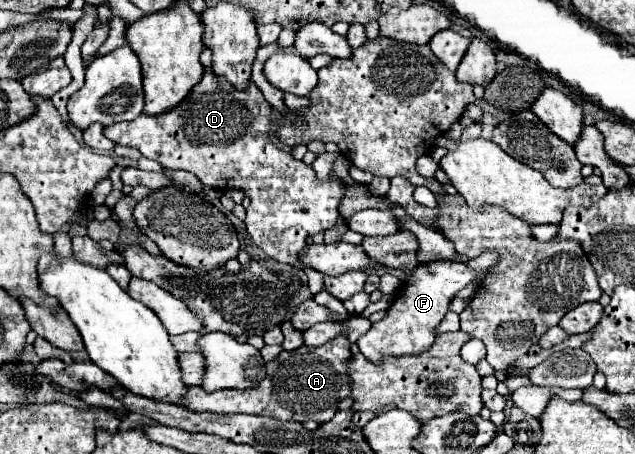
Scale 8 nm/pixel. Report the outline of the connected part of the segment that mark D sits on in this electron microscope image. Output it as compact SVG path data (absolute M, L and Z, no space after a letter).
M205 68L203 78L197 82L197 86L193 86L189 96L173 110L167 110L157 116L139 114L131 122L117 122L117 124L105 126L103 132L115 144L133 146L145 158L159 162L163 168L193 172L201 180L201 184L207 188L213 188L213 190L241 188L251 201L246 209L244 220L251 240L269 258L303 268L299 254L307 248L307 242L305 242L307 236L315 236L317 232L325 232L335 226L339 218L339 204L345 196L347 184L339 180L337 176L319 180L311 166L307 166L303 160L297 160L291 152L277 148L269 138L271 116L273 116L273 108L263 98L255 82L249 82L245 90L239 90L233 84L229 84L225 78L219 78L211 68Z

